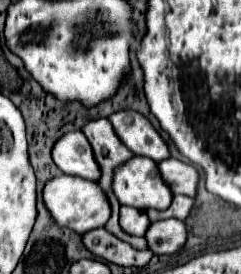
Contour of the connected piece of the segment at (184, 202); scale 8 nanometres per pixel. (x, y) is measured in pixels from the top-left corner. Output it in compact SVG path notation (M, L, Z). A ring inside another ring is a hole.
M180 195L180 197L174 197L172 205L170 205L166 211L150 209L150 211L146 211L146 213L150 215L150 221L162 221L162 219L170 219L170 217L176 217L176 219L182 219L182 221L184 221L184 219L190 215L192 207L194 207L194 199Z

